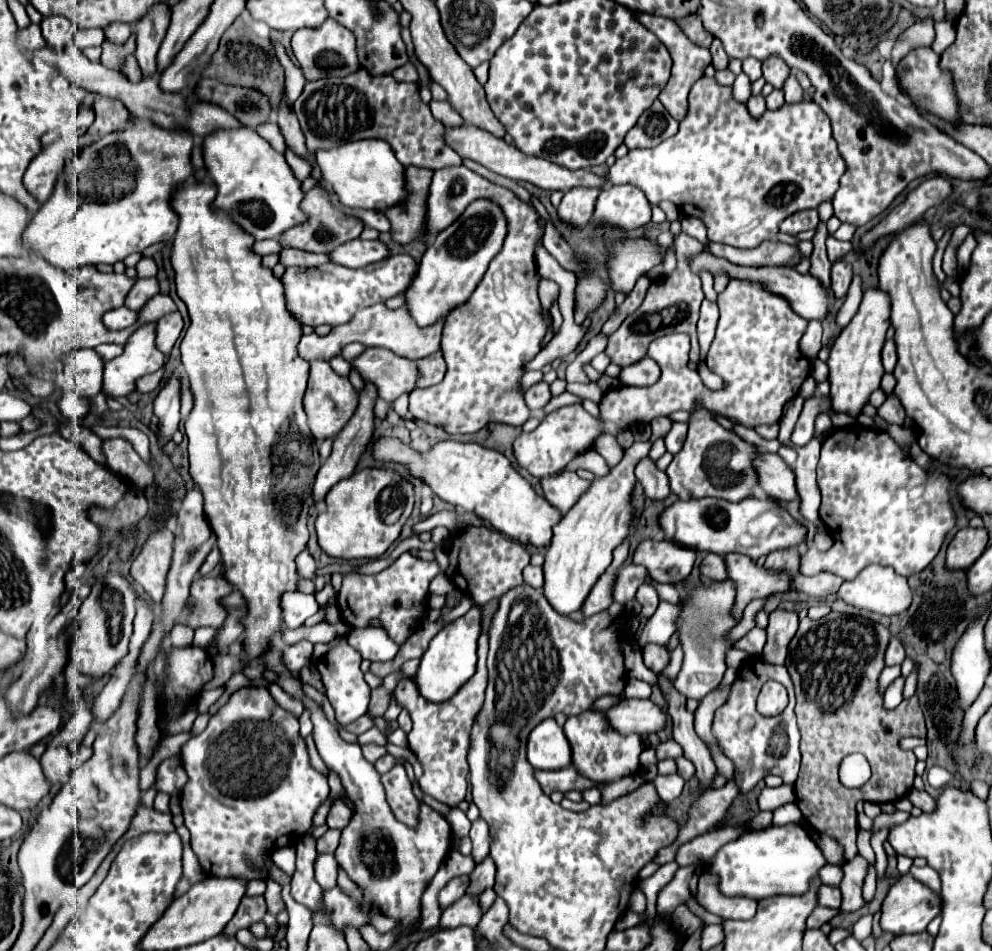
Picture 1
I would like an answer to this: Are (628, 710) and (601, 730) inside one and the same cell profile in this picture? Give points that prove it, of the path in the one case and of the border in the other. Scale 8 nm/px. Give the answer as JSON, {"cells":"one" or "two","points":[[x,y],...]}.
{"cells":"two","points":[[605,713],[608,717],[608,722],[610,722],[610,724],[616,730],[618,730],[618,732],[621,732],[623,735],[636,733],[642,736]]}

